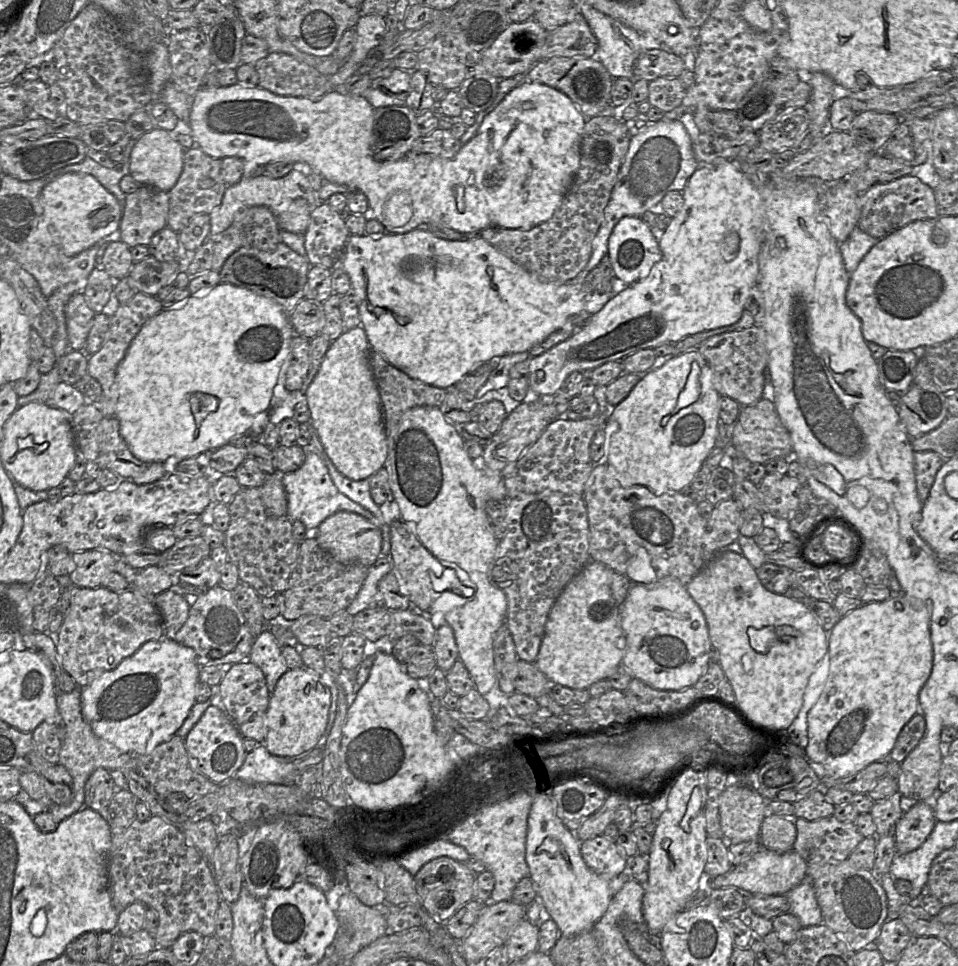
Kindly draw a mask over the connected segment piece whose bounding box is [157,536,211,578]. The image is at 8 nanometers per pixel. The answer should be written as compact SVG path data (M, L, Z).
M202 536L188 539L177 539L170 548L161 552L157 566L176 578L182 570L198 565L210 556L211 548Z

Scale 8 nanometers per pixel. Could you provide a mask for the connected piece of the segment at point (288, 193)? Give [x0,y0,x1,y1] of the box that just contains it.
[209,163,351,273]

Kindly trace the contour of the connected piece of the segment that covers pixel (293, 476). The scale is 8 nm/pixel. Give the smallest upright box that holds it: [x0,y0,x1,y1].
[282,452,378,532]

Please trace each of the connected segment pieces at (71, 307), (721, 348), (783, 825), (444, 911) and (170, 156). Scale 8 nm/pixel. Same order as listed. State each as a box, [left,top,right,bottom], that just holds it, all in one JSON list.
[[65,292,95,351],[698,326,768,406],[760,813,797,854],[414,856,477,923],[130,126,183,192]]

